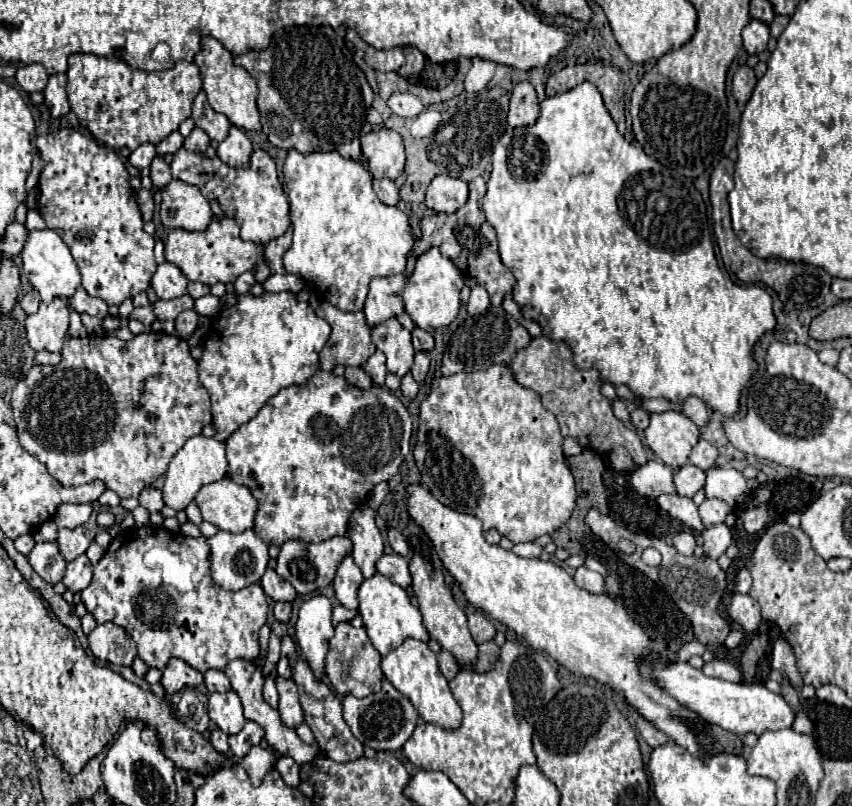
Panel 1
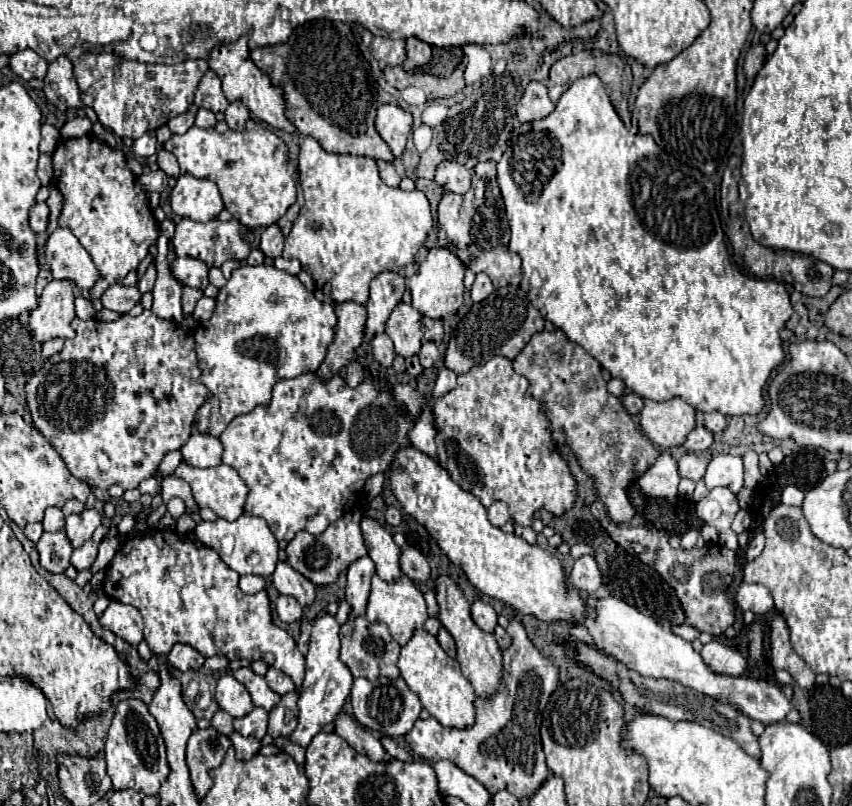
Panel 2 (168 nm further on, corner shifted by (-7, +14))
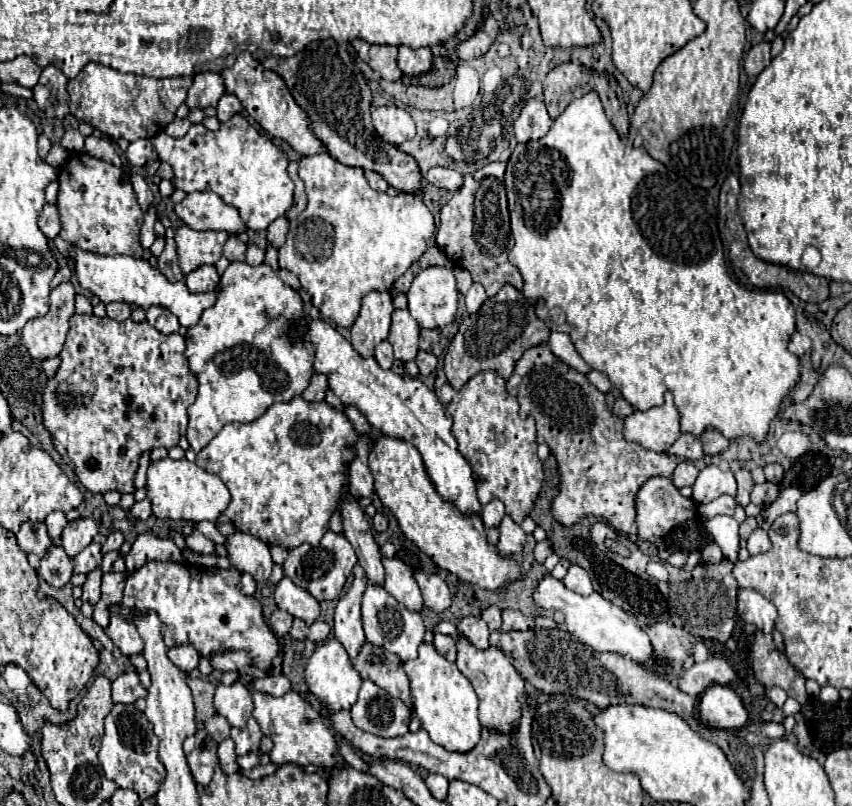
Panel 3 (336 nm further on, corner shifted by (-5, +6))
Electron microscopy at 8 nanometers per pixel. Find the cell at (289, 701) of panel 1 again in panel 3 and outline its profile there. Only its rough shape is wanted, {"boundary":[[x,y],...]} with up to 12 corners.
{"boundary":[[150,560],[122,604],[156,612],[168,648],[282,650],[234,568]]}

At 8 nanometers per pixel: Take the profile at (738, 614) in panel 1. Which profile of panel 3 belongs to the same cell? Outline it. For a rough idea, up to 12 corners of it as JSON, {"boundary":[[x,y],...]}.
{"boundary":[[738,590],[738,614],[764,632],[776,608],[756,590]]}

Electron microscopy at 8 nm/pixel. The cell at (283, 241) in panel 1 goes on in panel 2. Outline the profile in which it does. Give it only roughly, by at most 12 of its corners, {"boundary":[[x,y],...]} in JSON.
{"boundary":[[296,178],[298,198],[290,210],[278,220],[286,236],[292,230],[294,220],[298,218],[300,208],[304,206],[304,194]]}

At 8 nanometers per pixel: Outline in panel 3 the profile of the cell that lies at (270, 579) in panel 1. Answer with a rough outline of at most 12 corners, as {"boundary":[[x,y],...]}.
{"boundary":[[284,576],[274,588],[280,610],[314,624],[318,600]]}

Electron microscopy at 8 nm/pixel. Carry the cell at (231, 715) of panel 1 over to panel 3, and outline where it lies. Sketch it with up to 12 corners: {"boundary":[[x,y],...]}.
{"boundary":[[220,684],[214,708],[232,726],[246,726],[252,716],[250,690]]}

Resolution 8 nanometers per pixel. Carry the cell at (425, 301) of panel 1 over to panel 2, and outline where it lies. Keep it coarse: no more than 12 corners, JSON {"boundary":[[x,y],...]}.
{"boundary":[[432,248],[406,280],[412,306],[444,318],[462,306],[462,262]]}

